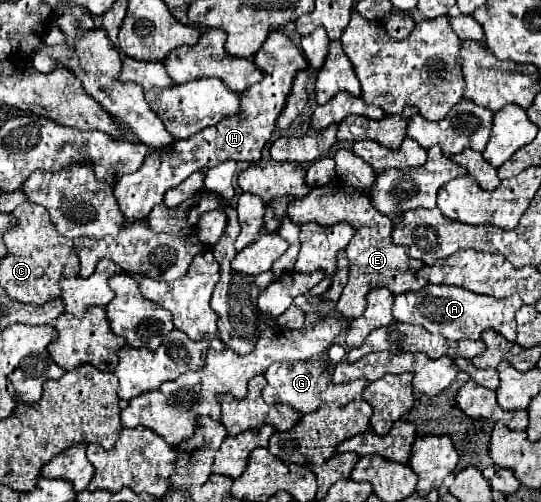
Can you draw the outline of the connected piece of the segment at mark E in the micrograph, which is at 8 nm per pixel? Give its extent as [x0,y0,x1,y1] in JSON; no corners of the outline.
[286,179,426,319]

